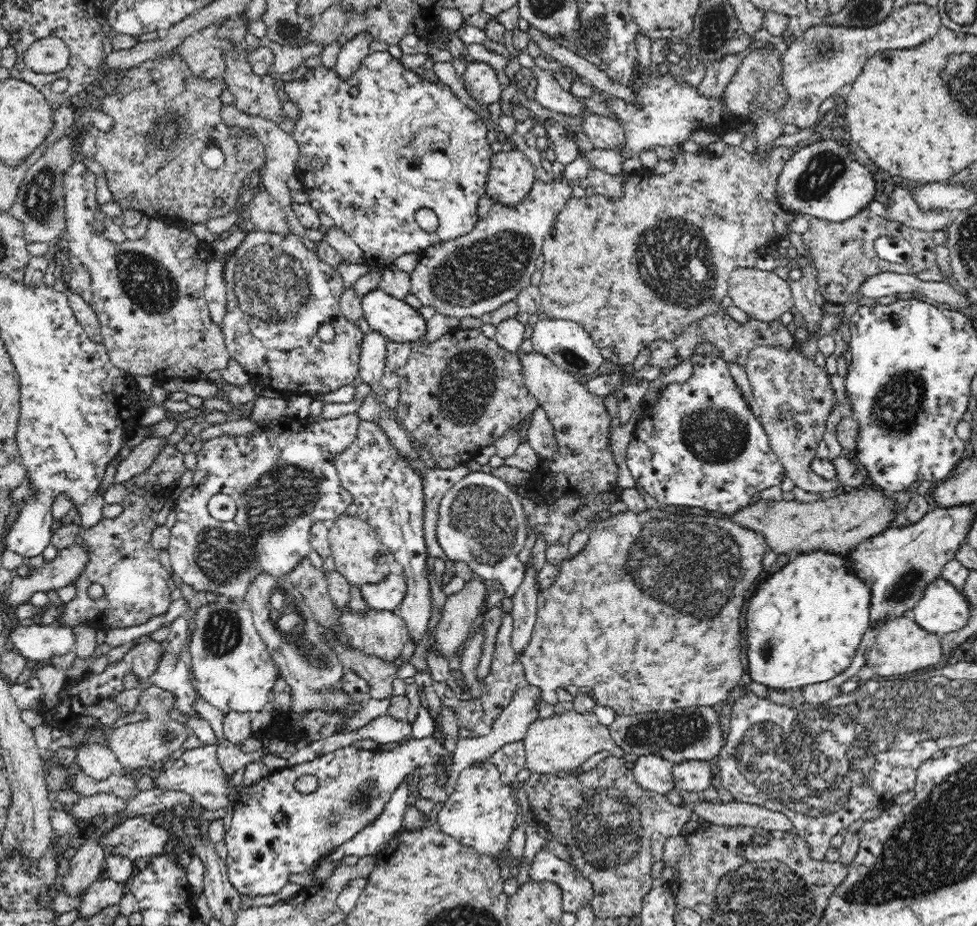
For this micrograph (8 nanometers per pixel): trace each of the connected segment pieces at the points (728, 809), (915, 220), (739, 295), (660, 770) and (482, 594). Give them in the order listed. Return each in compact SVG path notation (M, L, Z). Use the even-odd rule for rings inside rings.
M702 800L692 803L694 812L714 825L723 827L758 826L769 831L783 830L791 832L794 829L792 821L781 812L773 811L752 803Z
M894 188L884 204L887 219L899 222L910 229L925 230L932 234L933 231L946 229L948 226L949 212L936 210L936 212L923 212L916 205L910 194L910 189Z
M738 267L729 277L729 291L727 292L734 306L744 310L750 317L760 322L770 322L784 313L790 312L795 306L790 286L774 272L768 272L756 267Z
M650 754L639 757L638 760L636 760L636 763L631 765L631 768L634 772L633 775L635 776L637 783L643 789L654 791L655 793L660 793L666 796L670 791L676 790L672 774L672 770L674 770L674 764L666 761L660 756Z
M474 578L469 580L465 587L456 594L451 594L444 605L442 618L438 622L438 626L434 632L434 640L426 651L426 660L428 656L441 656L441 658L449 659L453 657L456 652L464 645L464 641L468 637L470 628L474 624L474 620L479 618L480 608L484 607L487 600L486 586L483 580Z

